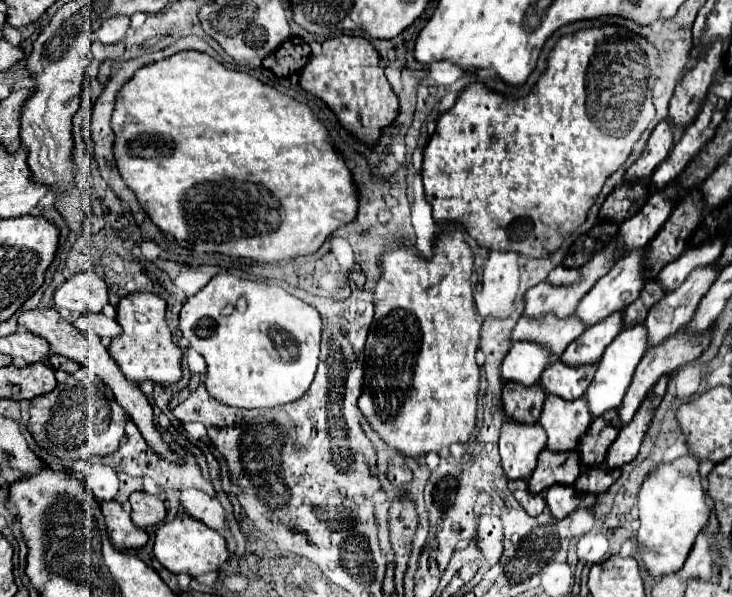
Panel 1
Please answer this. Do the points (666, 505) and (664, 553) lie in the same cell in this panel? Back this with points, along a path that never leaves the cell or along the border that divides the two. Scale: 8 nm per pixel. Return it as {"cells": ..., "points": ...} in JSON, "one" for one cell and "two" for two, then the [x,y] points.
{"cells":"one","points":[[665,529]]}

